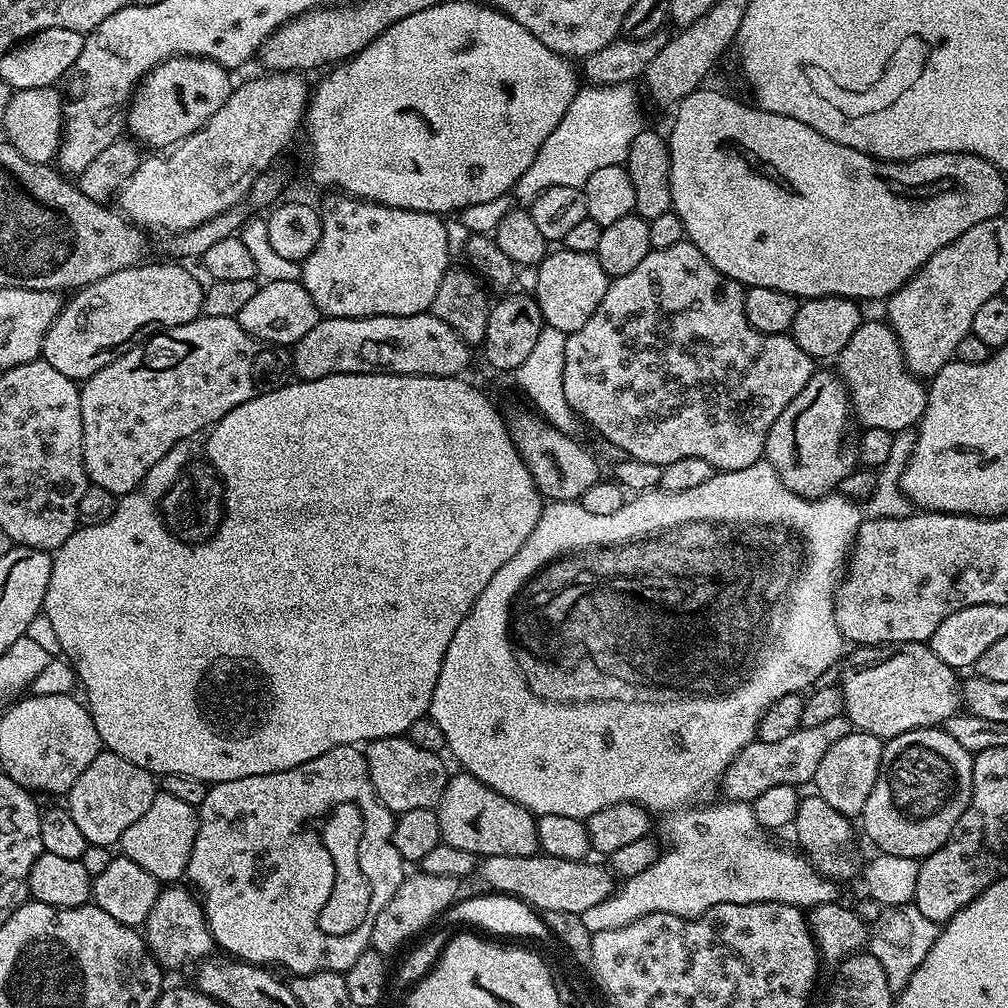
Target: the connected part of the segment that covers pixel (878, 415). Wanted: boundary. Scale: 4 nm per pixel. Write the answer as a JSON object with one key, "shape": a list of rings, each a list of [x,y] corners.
{"shape":[[[883,319],[861,322],[850,342],[846,342],[839,356],[835,357],[834,368],[848,389],[851,415],[855,419],[857,416],[864,428],[877,428],[895,434],[919,425],[928,405],[928,389],[921,377],[915,376],[904,365],[900,339]]]}

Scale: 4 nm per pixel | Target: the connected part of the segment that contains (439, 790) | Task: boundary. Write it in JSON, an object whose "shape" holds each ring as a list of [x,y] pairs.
{"shape":[[[407,735],[391,736],[367,741],[363,749],[366,766],[370,774],[372,789],[380,803],[393,814],[406,810],[435,809],[448,785],[450,769],[440,761],[441,757],[409,740]]]}

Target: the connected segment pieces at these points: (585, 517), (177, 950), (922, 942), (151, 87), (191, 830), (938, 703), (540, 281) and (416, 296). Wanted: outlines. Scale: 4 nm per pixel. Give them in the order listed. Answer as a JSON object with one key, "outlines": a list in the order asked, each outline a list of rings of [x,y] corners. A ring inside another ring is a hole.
{"outlines":[[[[767,458],[755,460],[750,466],[746,466],[746,470],[716,472],[710,478],[710,482],[705,482],[702,486],[691,490],[682,490],[681,492],[649,490],[639,493],[635,498],[625,502],[622,510],[618,510],[614,514],[590,514],[588,511],[582,510],[582,506],[578,502],[569,502],[567,500],[548,502],[545,503],[542,514],[538,518],[538,526],[534,526],[534,530],[530,530],[530,538],[526,538],[526,542],[522,542],[522,550],[518,550],[518,554],[514,554],[514,558],[510,558],[510,562],[506,562],[506,566],[502,566],[502,570],[498,570],[498,574],[494,574],[494,578],[490,578],[490,583],[486,586],[486,590],[482,590],[482,594],[478,594],[478,598],[474,602],[474,606],[466,614],[466,618],[462,618],[458,630],[454,630],[454,638],[450,638],[450,646],[446,646],[446,658],[442,658],[442,670],[438,674],[438,686],[434,686],[430,718],[438,726],[438,730],[442,730],[447,751],[449,753],[452,751],[453,758],[460,763],[459,767],[463,771],[474,778],[478,778],[478,782],[490,786],[490,790],[494,790],[498,794],[502,794],[506,798],[518,802],[527,812],[531,812],[536,816],[566,814],[566,818],[578,818],[579,820],[587,821],[590,814],[598,814],[598,810],[602,810],[606,806],[614,806],[615,804],[638,804],[650,814],[655,814],[657,817],[659,817],[658,815],[664,816],[661,820],[658,820],[658,832],[660,828],[661,833],[659,832],[659,835],[666,845],[663,851],[661,851],[660,856],[649,868],[642,870],[634,878],[623,881],[619,885],[618,890],[613,891],[612,895],[606,898],[606,902],[598,902],[598,906],[590,906],[590,910],[586,910],[582,914],[586,930],[590,930],[592,933],[601,932],[602,930],[614,930],[618,926],[626,926],[646,914],[654,914],[655,912],[695,918],[702,915],[708,908],[714,907],[715,904],[782,902],[783,904],[792,904],[795,908],[811,910],[818,904],[831,904],[837,899],[837,881],[820,875],[803,855],[797,854],[795,851],[793,851],[794,853],[787,852],[784,848],[775,848],[764,837],[767,835],[762,831],[760,823],[754,818],[754,810],[752,809],[751,803],[727,798],[721,799],[721,804],[696,805],[692,803],[695,800],[702,799],[703,796],[710,795],[714,790],[717,791],[720,780],[723,778],[724,772],[730,766],[733,758],[747,744],[757,739],[756,728],[760,725],[760,719],[765,708],[769,708],[775,700],[782,698],[786,694],[804,690],[807,684],[813,683],[812,685],[815,685],[817,683],[815,680],[823,672],[830,671],[839,662],[840,651],[846,648],[846,641],[844,635],[840,633],[838,628],[838,622],[836,621],[836,601],[832,595],[835,593],[842,579],[842,573],[845,571],[846,561],[856,539],[856,533],[860,531],[860,525],[862,523],[860,508],[861,505],[857,501],[848,500],[845,496],[839,494],[829,494],[819,498],[809,498],[807,496],[794,494],[781,482],[780,475],[776,473],[774,466]],[[804,544],[812,544],[812,548],[816,548],[816,576],[808,576],[808,568],[804,568]]],[[[168,886],[161,891],[160,897],[154,902],[154,910],[150,910],[148,921],[142,926],[142,935],[149,953],[164,970],[184,968],[187,964],[195,965],[209,959],[214,952],[212,935],[199,899],[187,887],[180,887],[184,886]]],[[[880,852],[869,862],[863,865],[864,888],[868,896],[876,904],[885,904],[886,909],[873,923],[866,945],[867,951],[874,958],[878,958],[880,965],[886,972],[889,988],[894,994],[908,984],[909,976],[921,965],[923,958],[929,953],[930,946],[938,938],[941,925],[923,917],[914,901],[914,886],[918,882],[920,861],[914,858],[902,858],[902,854],[886,854]],[[908,904],[908,906],[899,906]]],[[[175,56],[162,62],[146,73],[132,93],[126,109],[127,131],[132,131],[131,135],[141,145],[149,144],[152,150],[184,140],[222,110],[222,102],[230,98],[234,87],[234,80],[228,76],[229,69],[201,56]]],[[[157,791],[154,802],[150,802],[150,810],[146,810],[146,814],[142,814],[142,818],[138,818],[138,822],[134,822],[134,826],[130,826],[126,834],[122,834],[118,848],[126,858],[130,858],[130,862],[138,862],[138,866],[142,866],[142,870],[146,870],[146,874],[156,880],[180,882],[185,879],[188,871],[199,825],[200,813],[197,805]]],[[[927,643],[923,644],[901,644],[895,648],[892,646],[860,646],[855,649],[856,652],[848,660],[848,669],[841,674],[838,679],[838,687],[842,698],[844,699],[844,715],[853,726],[853,729],[869,732],[878,737],[882,742],[887,742],[895,738],[898,734],[906,734],[910,730],[918,730],[919,728],[934,728],[943,725],[945,720],[957,715],[962,708],[962,684],[956,676],[958,676],[957,669],[946,666],[946,662],[942,662],[938,658],[938,654],[934,654],[932,649],[928,647]]],[[[563,246],[549,251],[548,255],[535,265],[536,289],[534,295],[538,308],[542,310],[542,318],[547,327],[570,333],[582,330],[586,326],[590,314],[598,310],[598,302],[606,298],[610,278],[606,270],[602,270],[602,262],[598,262],[595,252],[579,252]]],[[[332,194],[325,202],[324,208],[319,209],[322,222],[322,238],[318,238],[318,246],[299,265],[298,279],[304,285],[306,294],[314,298],[314,306],[325,317],[337,316],[338,318],[366,318],[367,316],[413,316],[429,311],[434,302],[434,294],[438,294],[438,286],[442,286],[442,278],[450,267],[450,255],[447,250],[446,226],[444,220],[435,212],[419,212],[418,210],[402,210],[375,204],[369,200],[358,200],[347,194]]]]}

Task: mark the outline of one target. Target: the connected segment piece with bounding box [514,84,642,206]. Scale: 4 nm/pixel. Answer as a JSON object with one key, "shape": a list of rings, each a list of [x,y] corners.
{"shape":[[[606,84],[584,86],[577,91],[575,98],[568,101],[566,114],[560,116],[550,138],[542,142],[542,150],[538,150],[530,170],[518,178],[514,196],[521,205],[531,205],[532,200],[550,186],[583,188],[594,170],[625,163],[630,142],[634,142],[636,135],[642,131],[639,118],[632,116],[628,90],[628,84]]]}

